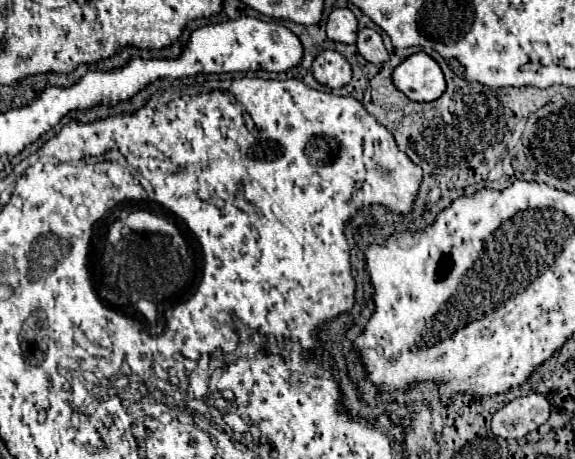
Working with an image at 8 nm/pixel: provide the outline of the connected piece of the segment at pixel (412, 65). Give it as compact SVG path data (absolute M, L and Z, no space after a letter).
M426 52L412 54L394 70L394 84L410 100L432 102L446 90L446 80L438 62Z

